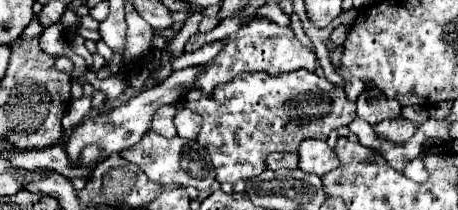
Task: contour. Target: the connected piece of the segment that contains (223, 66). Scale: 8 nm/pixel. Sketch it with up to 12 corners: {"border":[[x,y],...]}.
{"border":[[252,18],[224,38],[192,88],[212,92],[244,72],[314,72],[290,28]]}

